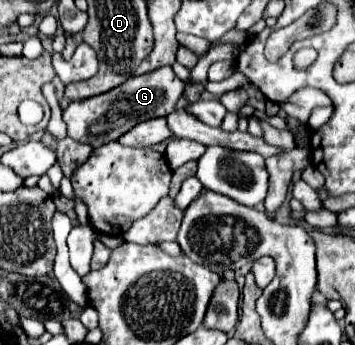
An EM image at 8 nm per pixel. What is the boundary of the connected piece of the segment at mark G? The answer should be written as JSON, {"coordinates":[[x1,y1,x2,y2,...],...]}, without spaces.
{"coordinates":[[171,66,157,68,143,76,133,76,115,90,99,94,95,98,85,98,83,102,75,100,63,110,63,120,67,122,67,134,77,142,87,142,93,148,99,148,111,140,117,140,121,134,131,130,143,120,157,116,167,116,175,110,175,102,185,92,185,84,175,76]]}

